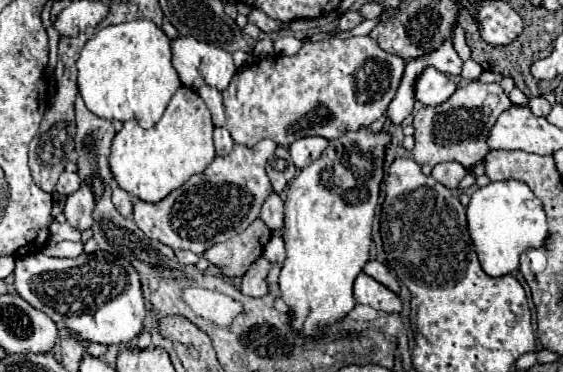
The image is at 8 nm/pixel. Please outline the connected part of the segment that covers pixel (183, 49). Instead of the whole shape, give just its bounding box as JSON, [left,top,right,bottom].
[173,36,237,92]

